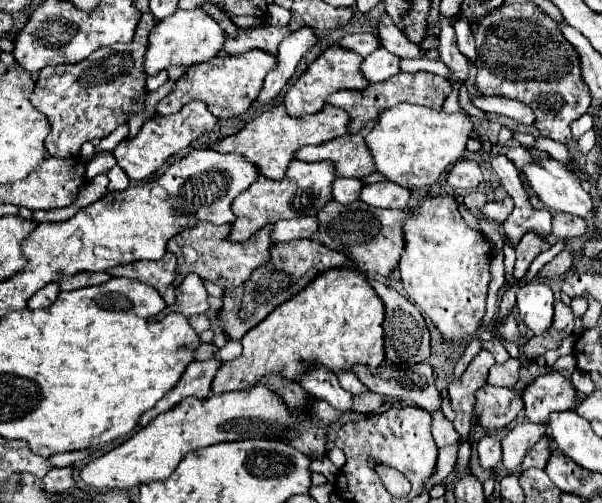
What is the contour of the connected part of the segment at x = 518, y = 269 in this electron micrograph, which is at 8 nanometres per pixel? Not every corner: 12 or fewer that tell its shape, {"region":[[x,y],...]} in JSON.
{"region":[[525,234],[515,252],[513,276],[521,280],[529,264],[551,244],[539,234]]}

